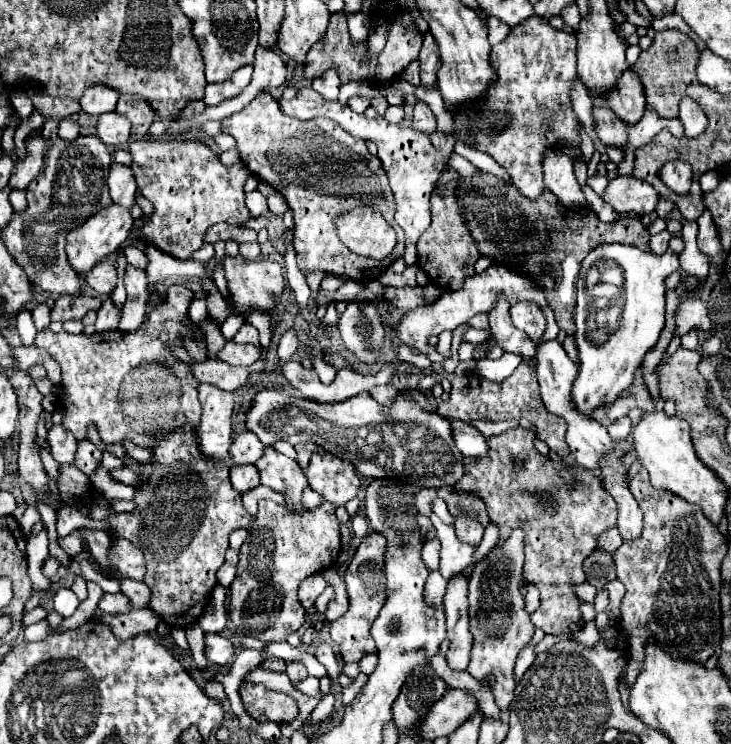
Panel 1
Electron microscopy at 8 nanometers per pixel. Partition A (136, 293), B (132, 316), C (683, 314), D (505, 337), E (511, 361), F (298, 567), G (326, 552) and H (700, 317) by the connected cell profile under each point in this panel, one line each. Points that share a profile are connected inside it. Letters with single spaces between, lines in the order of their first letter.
A B
C H
D
E
F G

